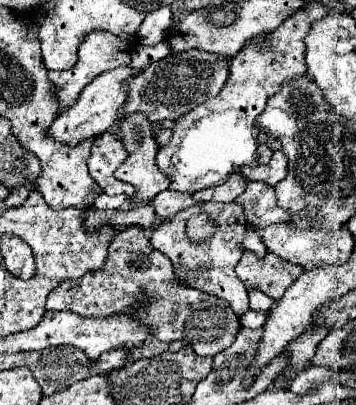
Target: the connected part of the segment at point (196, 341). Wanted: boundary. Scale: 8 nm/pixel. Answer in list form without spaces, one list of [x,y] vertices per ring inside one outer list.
[[[126,227],[112,239],[110,257],[102,269],[88,273],[86,277],[60,283],[48,295],[46,309],[72,311],[84,317],[106,317],[108,313],[138,307],[142,293],[148,293],[152,301],[146,301],[144,307],[136,311],[136,317],[138,321],[144,321],[144,325],[150,327],[152,335],[164,343],[182,341],[184,345],[192,347],[196,355],[214,357],[222,349],[230,347],[240,331],[238,315],[230,311],[226,301],[210,293],[190,289],[174,279],[170,259],[154,251],[146,231],[140,227]]]

